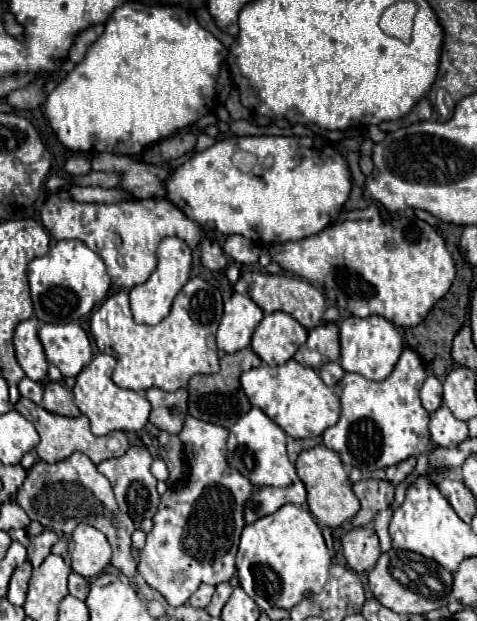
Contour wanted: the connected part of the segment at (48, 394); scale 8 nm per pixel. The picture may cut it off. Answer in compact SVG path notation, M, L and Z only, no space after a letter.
M48 381L44 387L44 399L40 403L46 411L66 417L80 417L80 409L74 403L72 391L56 381Z

